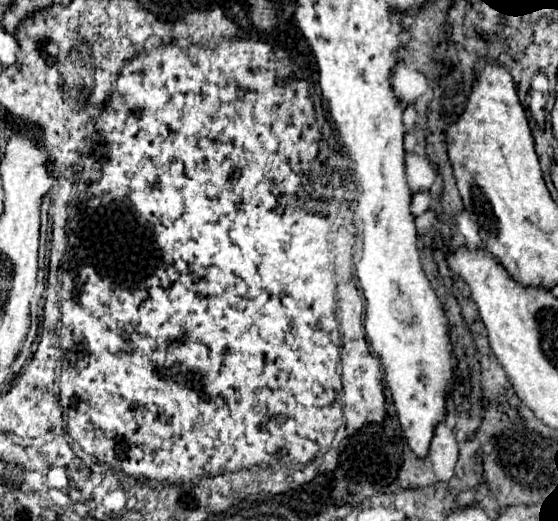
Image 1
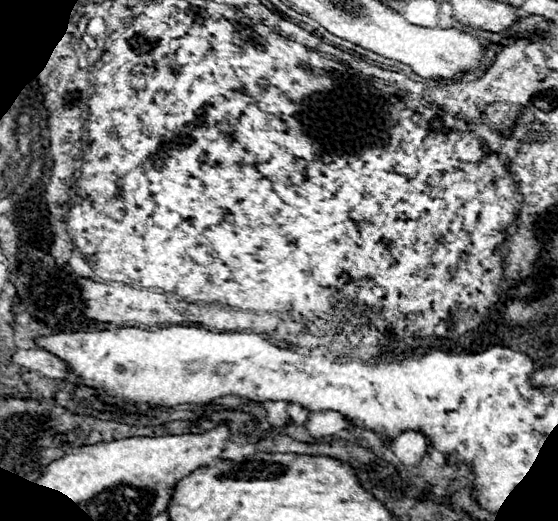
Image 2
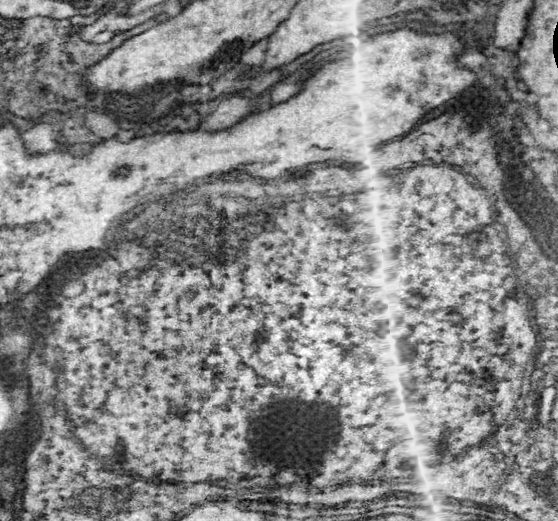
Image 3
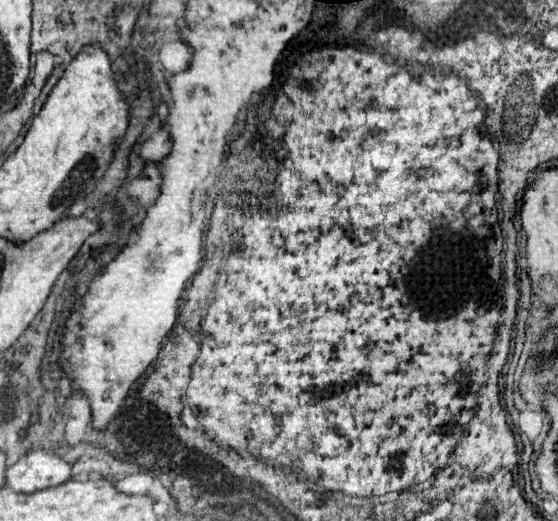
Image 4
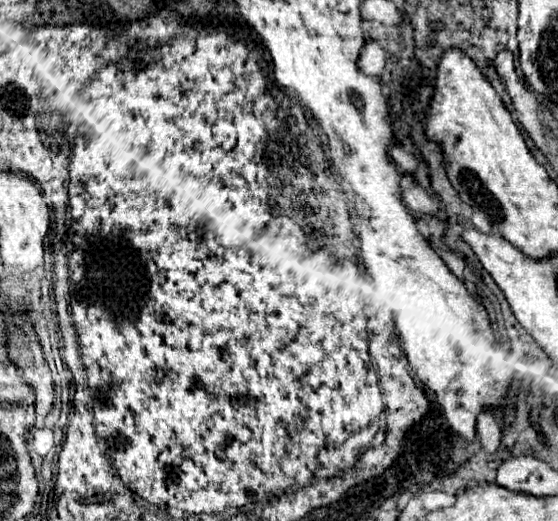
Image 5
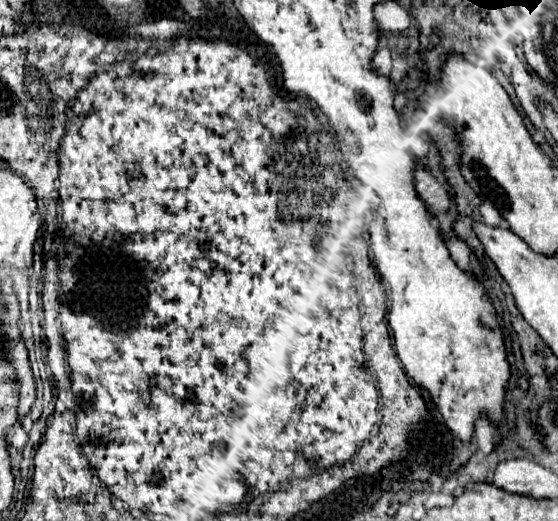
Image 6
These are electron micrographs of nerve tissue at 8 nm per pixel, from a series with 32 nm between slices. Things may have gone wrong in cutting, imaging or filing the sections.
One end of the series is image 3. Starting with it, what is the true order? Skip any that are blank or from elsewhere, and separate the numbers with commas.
3, 6, 5, 4, 2, 1

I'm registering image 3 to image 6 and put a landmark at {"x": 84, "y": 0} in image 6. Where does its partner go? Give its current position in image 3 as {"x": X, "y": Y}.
{"x": 6, "y": 448}

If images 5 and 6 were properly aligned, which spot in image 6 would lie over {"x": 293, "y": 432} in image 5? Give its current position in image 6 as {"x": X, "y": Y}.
{"x": 291, "y": 426}

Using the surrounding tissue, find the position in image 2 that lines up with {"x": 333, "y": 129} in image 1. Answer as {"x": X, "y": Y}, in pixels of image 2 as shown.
{"x": 399, "y": 350}

